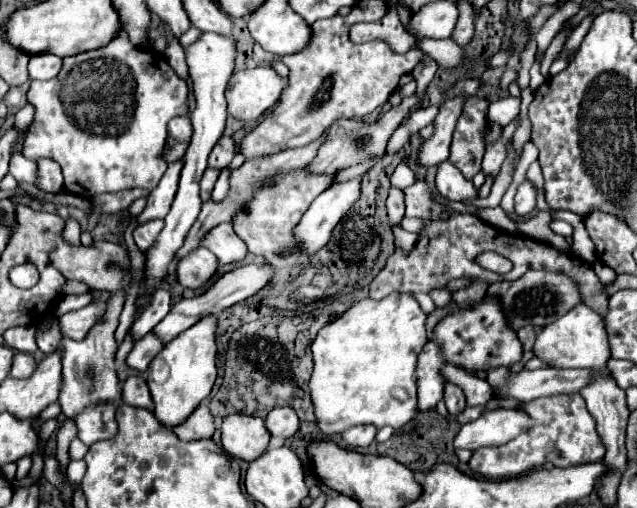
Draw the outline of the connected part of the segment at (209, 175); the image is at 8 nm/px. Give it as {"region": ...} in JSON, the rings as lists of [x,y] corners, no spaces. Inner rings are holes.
{"region":[[[207,168],[205,170],[205,174],[201,178],[201,200],[207,198],[207,192],[211,192],[211,188],[215,186],[217,176],[219,176],[219,170],[213,170],[213,168]]]}

